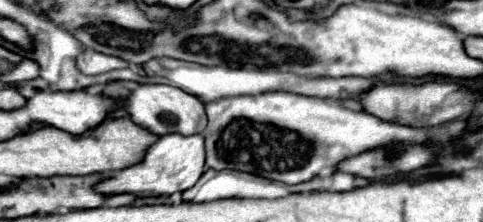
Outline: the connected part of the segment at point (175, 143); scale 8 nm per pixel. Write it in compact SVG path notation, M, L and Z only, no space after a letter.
M164 134L164 136L158 136L158 140L152 146L148 146L144 158L138 164L122 168L114 176L100 180L94 186L94 190L104 196L120 194L120 192L130 192L134 196L140 196L140 194L170 196L174 192L184 192L192 188L202 174L204 174L204 138L200 134L194 134L194 136Z

